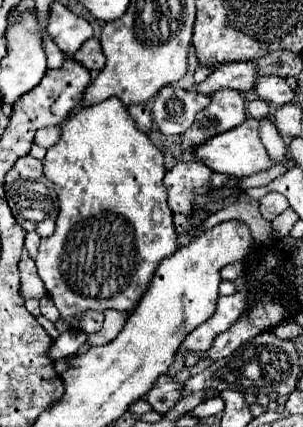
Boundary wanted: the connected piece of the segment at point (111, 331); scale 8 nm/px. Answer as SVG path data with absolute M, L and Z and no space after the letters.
M105 311L105 323L103 323L101 331L89 334L87 343L89 343L91 347L107 345L107 343L113 341L113 339L119 335L119 331L125 327L127 317L129 317L129 313L125 313L125 311Z

